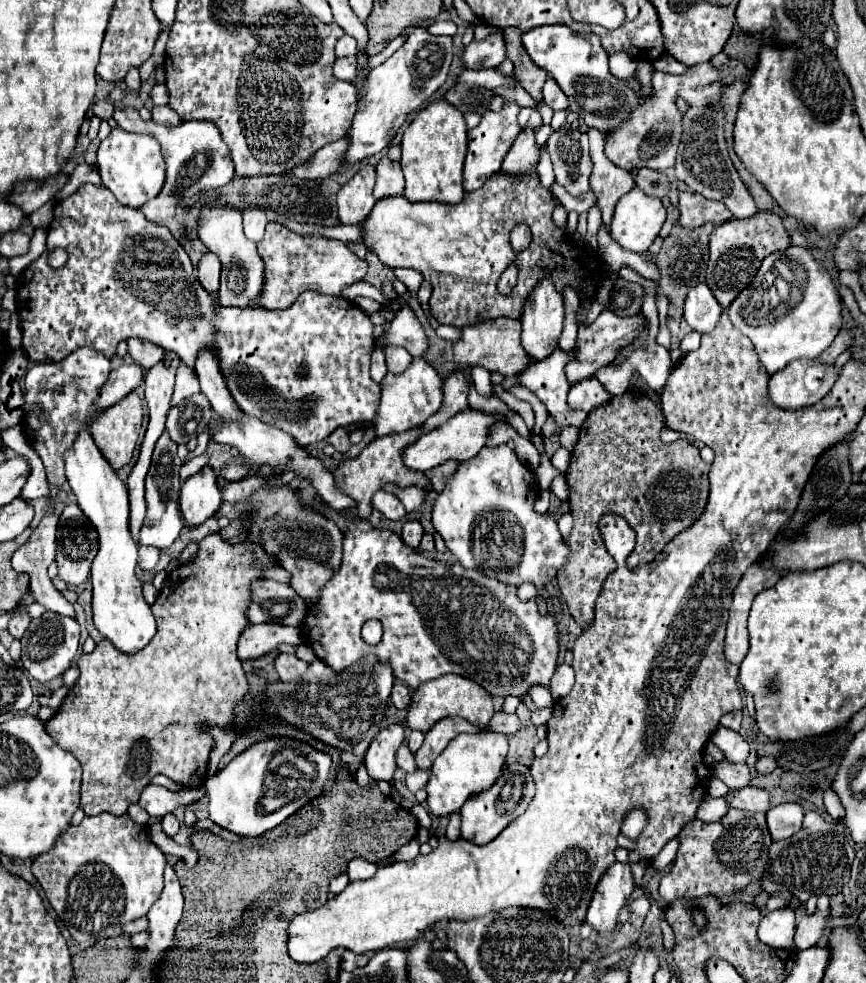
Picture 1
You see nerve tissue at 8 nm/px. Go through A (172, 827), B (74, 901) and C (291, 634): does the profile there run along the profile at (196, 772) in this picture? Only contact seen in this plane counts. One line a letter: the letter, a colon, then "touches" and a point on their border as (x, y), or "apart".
A: apart
B: touches (108, 813)
C: touches (237, 643)

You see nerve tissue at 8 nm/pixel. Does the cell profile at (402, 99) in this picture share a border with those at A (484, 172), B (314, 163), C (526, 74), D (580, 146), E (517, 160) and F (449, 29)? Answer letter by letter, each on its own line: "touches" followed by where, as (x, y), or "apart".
A: apart
B: touches (343, 151)
C: apart
D: apart
E: apart
F: touches (436, 35)

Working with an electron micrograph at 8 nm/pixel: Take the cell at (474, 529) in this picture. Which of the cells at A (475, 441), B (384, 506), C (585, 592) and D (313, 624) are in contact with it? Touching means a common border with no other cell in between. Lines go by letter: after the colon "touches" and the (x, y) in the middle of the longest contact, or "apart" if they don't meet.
A: touches (474, 456)
B: apart
C: touches (566, 558)
D: touches (485, 574)

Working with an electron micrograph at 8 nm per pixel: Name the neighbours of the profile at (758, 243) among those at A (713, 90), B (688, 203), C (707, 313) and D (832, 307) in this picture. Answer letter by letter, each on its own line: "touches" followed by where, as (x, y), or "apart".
A: touches (746, 217)
B: touches (725, 221)
C: touches (714, 295)
D: touches (756, 273)

